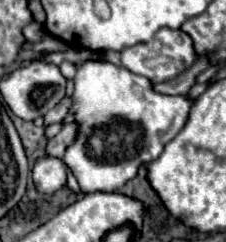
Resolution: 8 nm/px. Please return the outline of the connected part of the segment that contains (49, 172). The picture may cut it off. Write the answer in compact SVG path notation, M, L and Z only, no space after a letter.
M51 156L37 158L33 166L33 182L35 182L35 188L43 194L53 194L55 190L63 188L67 182L63 160L51 158Z

